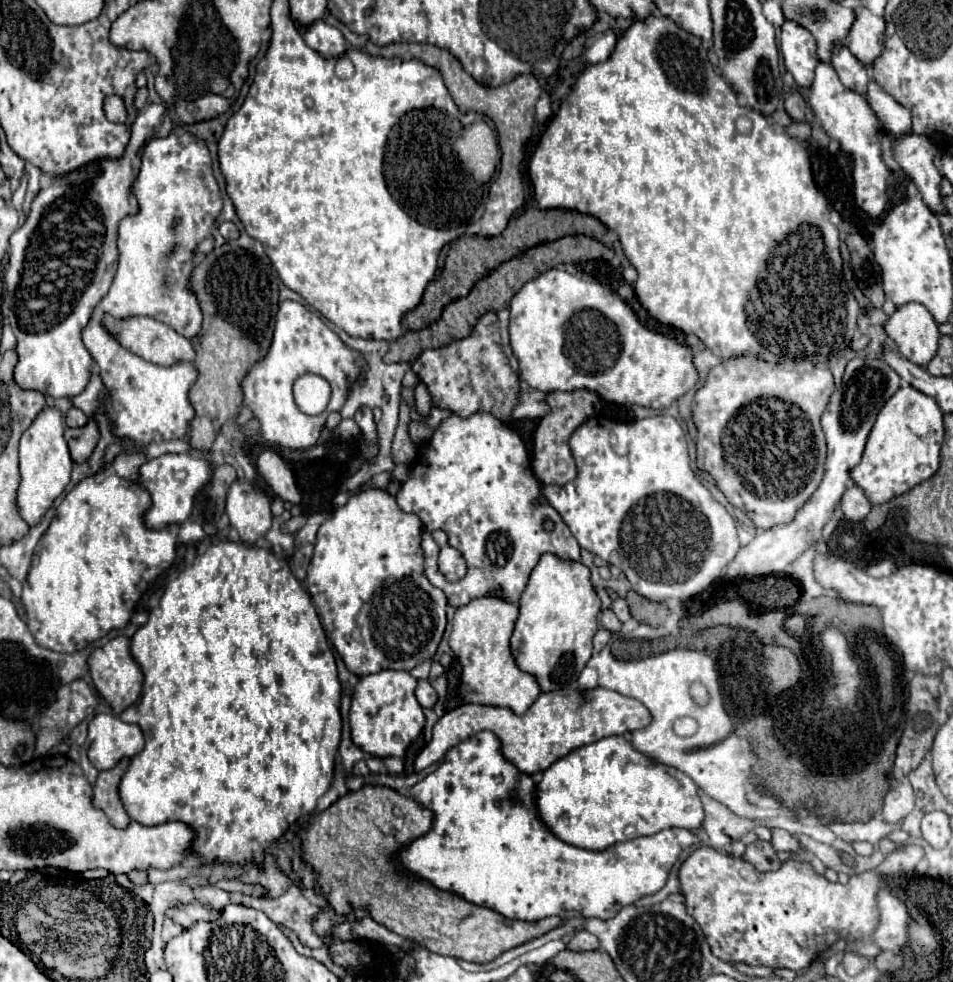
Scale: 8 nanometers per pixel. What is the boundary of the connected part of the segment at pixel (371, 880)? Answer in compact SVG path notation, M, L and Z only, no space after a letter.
M365 784L361 790L347 792L337 802L333 802L327 810L315 812L299 824L303 862L317 874L317 884L319 884L325 900L339 916L347 916L357 908L365 908L375 922L383 924L391 932L395 932L407 940L413 940L415 944L427 948L431 952L437 952L443 956L453 956L453 958L463 958L469 962L481 962L481 964L491 962L501 952L515 948L519 944L525 944L525 942L553 930L555 926L559 926L563 922L559 916L543 918L537 922L509 920L491 908L475 906L455 894L437 890L425 880L407 880L401 874L393 872L391 856L401 846L423 836L431 828L431 818L433 818L431 812L427 808L419 806L413 798L407 798L387 786Z

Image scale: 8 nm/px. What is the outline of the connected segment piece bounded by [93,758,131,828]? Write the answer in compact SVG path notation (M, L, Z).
M123 758L115 768L99 772L95 788L93 788L93 804L97 808L101 808L107 814L107 818L111 820L111 824L117 828L125 828L131 822L131 818L119 798L119 782L121 782L125 770L129 768L129 762L131 762L129 758Z

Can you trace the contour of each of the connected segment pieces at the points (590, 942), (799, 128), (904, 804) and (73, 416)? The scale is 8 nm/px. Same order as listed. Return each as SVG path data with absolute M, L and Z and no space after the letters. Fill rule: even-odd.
M579 930L573 934L573 938L569 940L567 944L569 950L575 950L575 952L583 952L583 950L599 950L599 940L587 932L587 930Z
M791 122L791 126L787 126L787 134L799 140L807 140L811 136L811 126L809 122Z
M903 780L899 786L893 786L889 794L885 796L885 806L883 806L883 818L889 824L901 822L915 806L915 794L913 788L909 786L909 780Z
M71 408L67 412L67 418L65 420L67 420L67 426L71 426L71 428L79 428L79 426L85 426L87 424L87 416L79 408Z

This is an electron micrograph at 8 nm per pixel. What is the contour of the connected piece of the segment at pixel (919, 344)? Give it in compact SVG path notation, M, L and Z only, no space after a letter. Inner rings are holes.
M919 302L897 306L885 322L885 334L897 344L899 352L913 364L925 366L937 352L937 322Z

